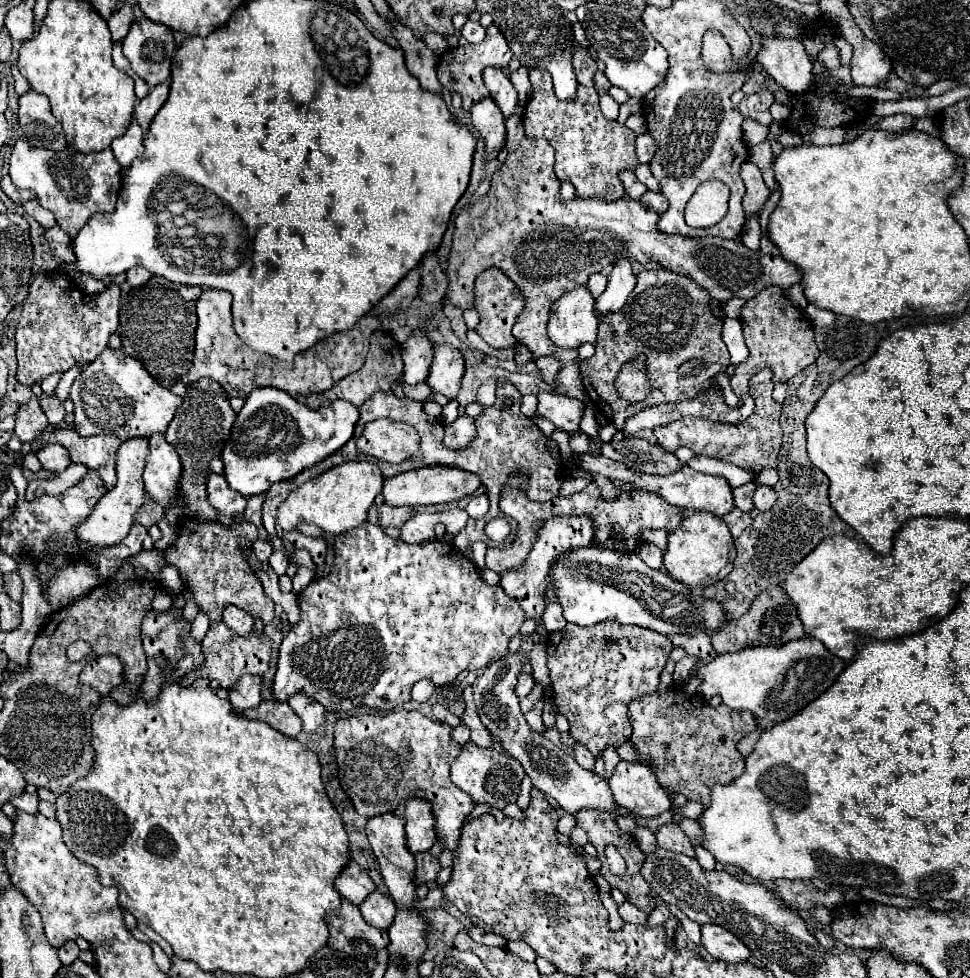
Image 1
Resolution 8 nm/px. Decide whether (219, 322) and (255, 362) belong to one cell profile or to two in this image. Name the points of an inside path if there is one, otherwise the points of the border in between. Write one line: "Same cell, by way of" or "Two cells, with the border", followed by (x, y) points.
Same cell, by way of (228, 350), (236, 357), (245, 352)

